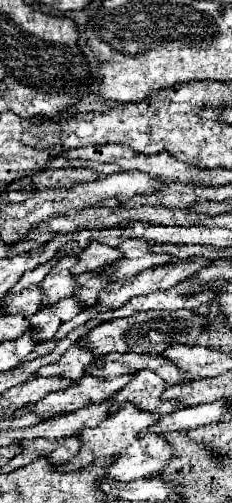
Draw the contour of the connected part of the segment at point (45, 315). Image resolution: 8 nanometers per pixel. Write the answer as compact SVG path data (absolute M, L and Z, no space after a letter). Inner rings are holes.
M67 297L55 305L47 305L41 311L37 311L37 315L33 315L33 329L37 331L33 335L33 339L37 341L49 341L55 337L57 329L73 319L77 313L81 313L85 309L85 305L77 299L77 297Z

